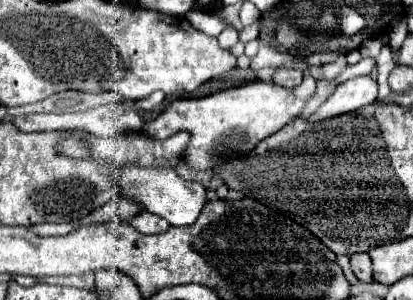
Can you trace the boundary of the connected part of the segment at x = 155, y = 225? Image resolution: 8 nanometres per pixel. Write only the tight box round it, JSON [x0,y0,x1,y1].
[130,210,170,234]

